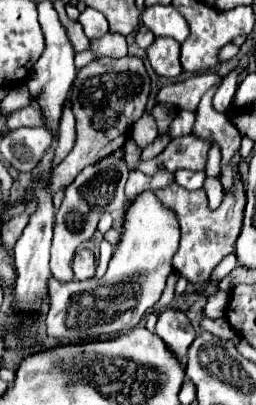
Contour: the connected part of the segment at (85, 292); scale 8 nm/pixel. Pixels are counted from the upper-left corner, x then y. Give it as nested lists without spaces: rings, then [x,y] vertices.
[[[146,190],[128,204],[122,228],[124,232],[120,242],[114,248],[108,270],[100,280],[58,282],[52,278],[48,282],[48,292],[52,292],[52,308],[46,316],[48,334],[70,342],[94,340],[102,334],[118,336],[120,332],[134,328],[160,300],[166,278],[172,272],[172,256],[180,242],[176,214],[172,208],[162,204],[152,190]]]

